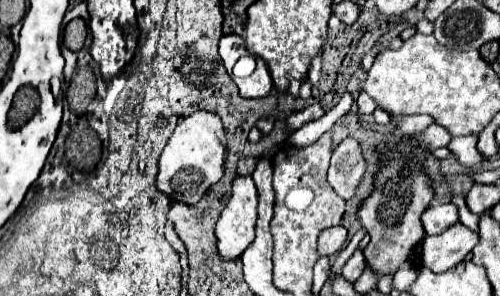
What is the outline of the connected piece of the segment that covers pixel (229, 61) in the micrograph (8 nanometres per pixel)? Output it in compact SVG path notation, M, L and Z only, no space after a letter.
M223 35L221 37L219 57L221 57L221 61L229 73L231 73L233 63L243 55L247 55L247 49L245 49L245 41L241 37L237 37L237 35Z

